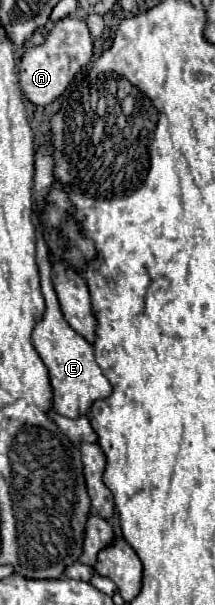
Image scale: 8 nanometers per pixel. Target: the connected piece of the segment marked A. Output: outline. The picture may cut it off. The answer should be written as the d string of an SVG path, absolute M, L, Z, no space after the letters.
M65 17L57 21L45 43L37 47L27 47L21 57L19 85L23 97L27 97L35 105L53 103L65 93L65 89L71 85L75 75L89 65L91 57L93 57L93 39L89 35L89 27L85 25L85 19Z

